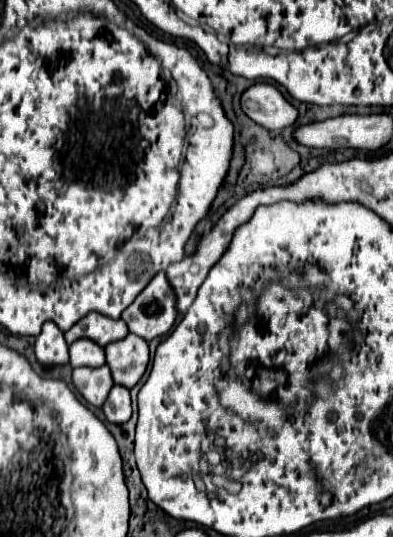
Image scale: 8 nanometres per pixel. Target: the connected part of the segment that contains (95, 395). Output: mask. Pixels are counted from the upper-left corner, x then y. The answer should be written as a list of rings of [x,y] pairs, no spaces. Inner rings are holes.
[[[104,365],[100,369],[78,367],[72,371],[72,383],[78,389],[78,393],[94,407],[102,407],[110,389],[114,387],[108,365]]]

